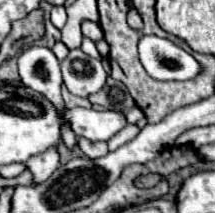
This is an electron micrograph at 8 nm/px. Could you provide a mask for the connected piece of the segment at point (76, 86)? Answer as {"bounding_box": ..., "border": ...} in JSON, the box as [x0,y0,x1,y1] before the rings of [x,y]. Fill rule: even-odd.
{"bounding_box":[62,49,106,97],"border":[[[72,49],[62,61],[64,85],[72,95],[88,97],[100,91],[106,83],[106,71],[100,59],[92,59],[80,49]]]}

